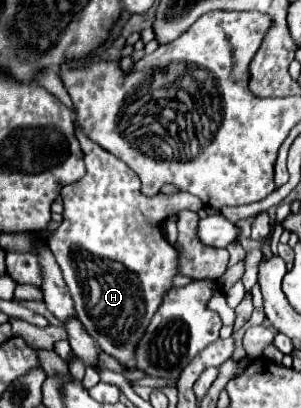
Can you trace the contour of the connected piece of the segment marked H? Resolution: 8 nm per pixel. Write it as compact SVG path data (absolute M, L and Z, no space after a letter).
M77 127L77 139L85 153L87 173L77 183L63 187L61 191L65 207L63 223L49 237L49 249L63 271L63 277L75 301L77 319L81 321L81 325L85 325L85 331L97 341L101 351L115 357L123 367L137 369L135 365L137 341L141 341L153 313L159 309L163 297L173 287L173 277L179 275L177 251L169 245L161 227L169 217L169 213L183 209L199 211L203 203L199 197L183 191L175 195L157 193L155 197L145 197L139 191L141 185L137 173L133 173L121 159L117 159L97 143L89 141L79 127Z

